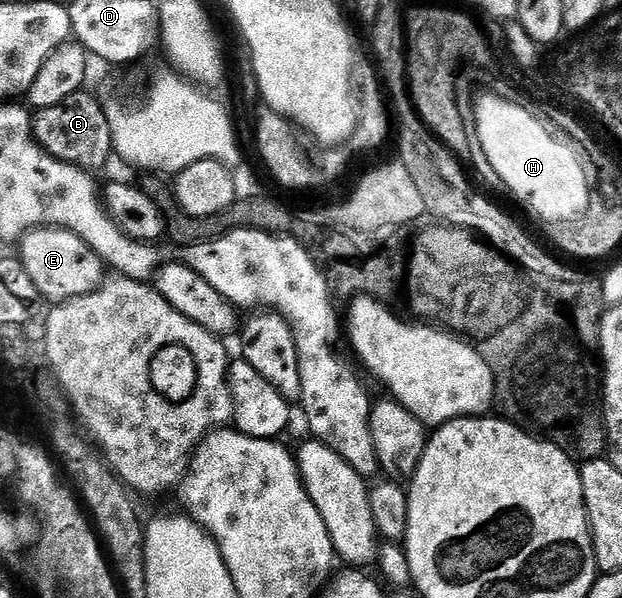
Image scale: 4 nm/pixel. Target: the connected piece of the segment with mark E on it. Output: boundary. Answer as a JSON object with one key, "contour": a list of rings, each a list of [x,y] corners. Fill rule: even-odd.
{"contour":[[[34,228],[20,241],[20,259],[43,301],[63,304],[66,300],[92,294],[104,279],[104,265],[95,252],[76,234],[63,228]]]}

